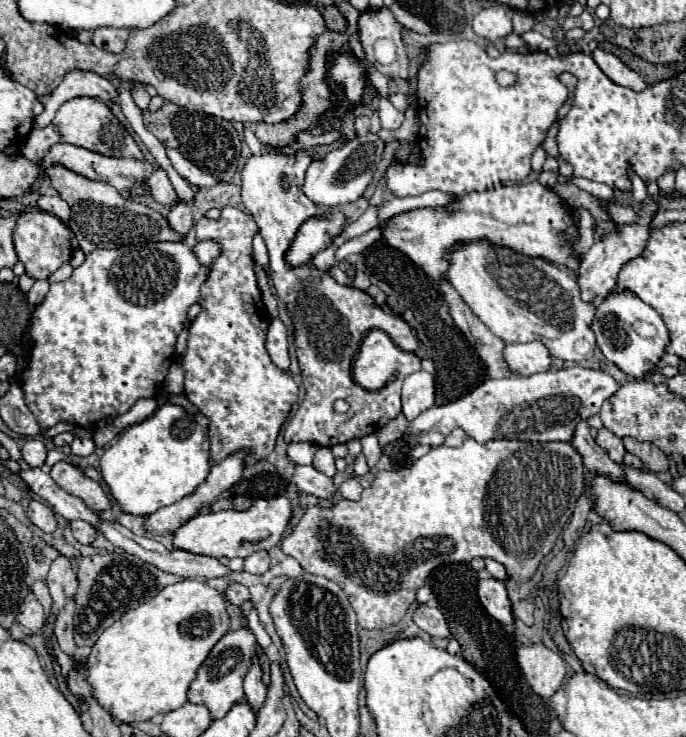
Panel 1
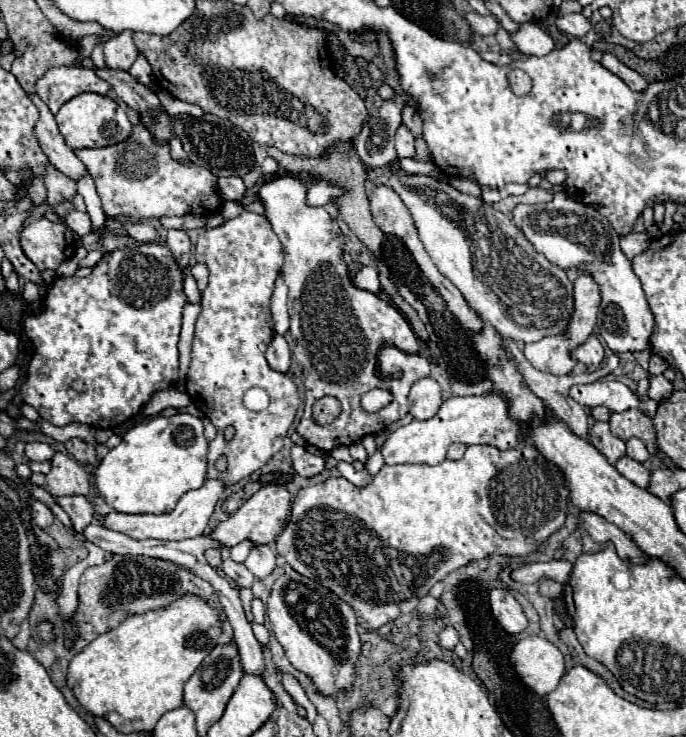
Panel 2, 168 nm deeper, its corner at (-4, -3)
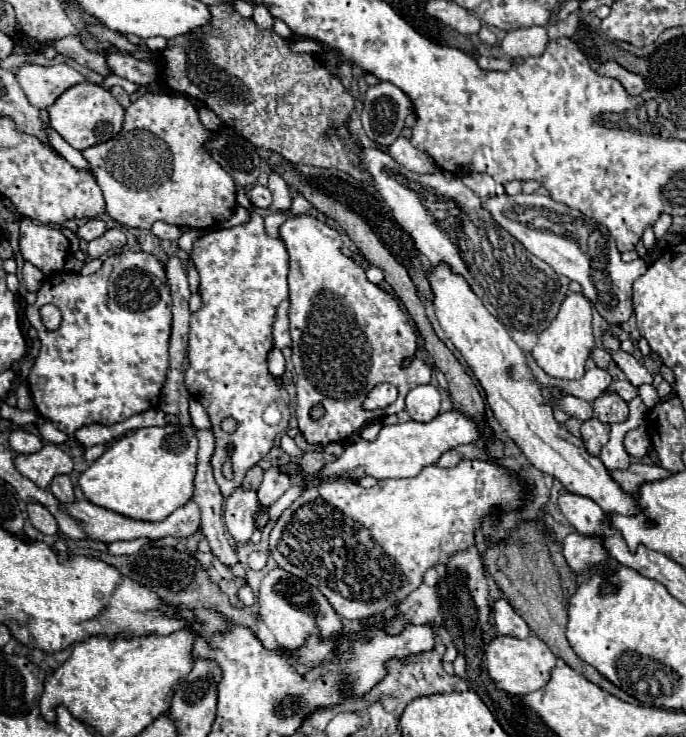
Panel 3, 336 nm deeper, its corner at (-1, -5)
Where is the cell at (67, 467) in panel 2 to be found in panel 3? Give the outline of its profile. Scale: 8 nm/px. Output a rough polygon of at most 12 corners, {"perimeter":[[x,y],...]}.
{"perimeter":[[59,446],[17,454],[15,468],[39,488],[71,474],[73,462]]}

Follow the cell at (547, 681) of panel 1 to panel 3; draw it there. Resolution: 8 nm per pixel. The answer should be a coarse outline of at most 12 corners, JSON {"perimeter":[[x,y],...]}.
{"perimeter":[[535,634],[495,636],[485,666],[517,696],[543,688],[557,658]]}

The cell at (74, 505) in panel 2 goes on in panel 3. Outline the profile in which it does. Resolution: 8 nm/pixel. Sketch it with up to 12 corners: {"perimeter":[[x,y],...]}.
{"perimeter":[[67,474],[51,480],[51,494],[59,502],[73,502],[73,484]]}

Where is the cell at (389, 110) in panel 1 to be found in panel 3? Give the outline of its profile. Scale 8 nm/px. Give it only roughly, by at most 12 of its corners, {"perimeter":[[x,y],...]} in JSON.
{"perimeter":[[399,136],[389,154],[415,174],[435,174],[429,154],[417,150],[407,138]]}

